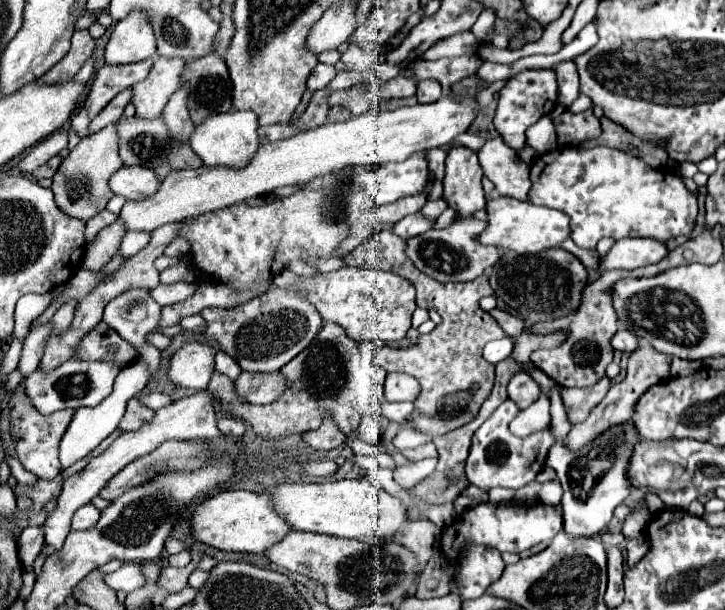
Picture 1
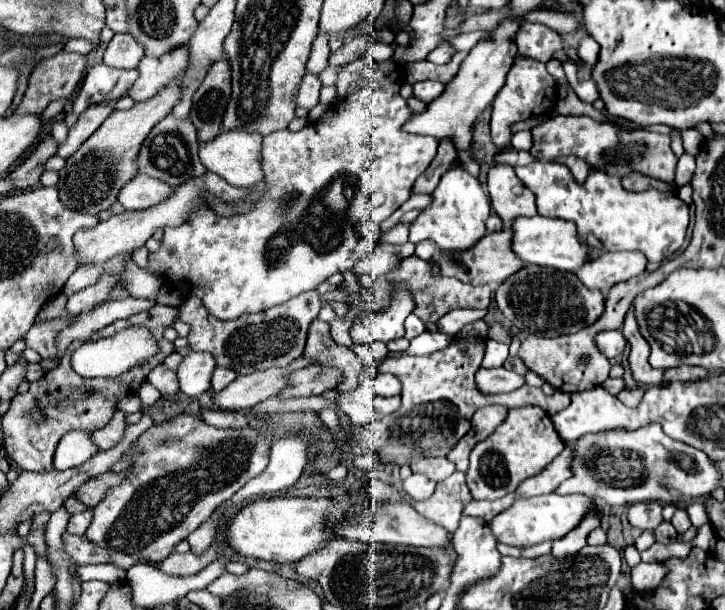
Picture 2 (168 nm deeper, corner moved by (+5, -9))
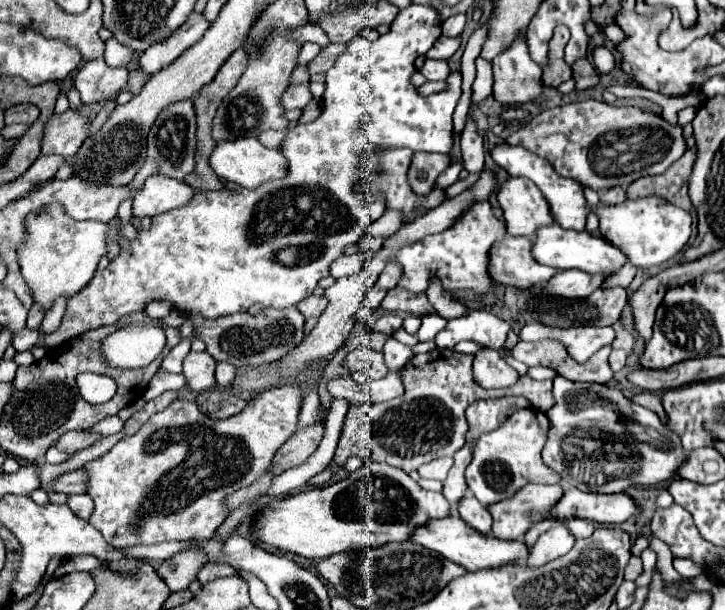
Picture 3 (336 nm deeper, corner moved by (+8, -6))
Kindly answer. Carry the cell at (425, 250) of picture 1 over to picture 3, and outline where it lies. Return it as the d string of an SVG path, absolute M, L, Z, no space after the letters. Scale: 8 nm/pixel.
M507 236L505 240L497 242L489 254L491 278L503 286L517 286L521 290L551 280L559 270L539 264L531 256L531 248L531 238Z

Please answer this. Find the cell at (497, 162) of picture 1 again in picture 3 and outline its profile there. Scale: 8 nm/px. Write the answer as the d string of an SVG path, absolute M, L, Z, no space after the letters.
M509 178L499 186L497 200L503 208L507 234L533 238L541 226L555 224L541 190L527 178Z

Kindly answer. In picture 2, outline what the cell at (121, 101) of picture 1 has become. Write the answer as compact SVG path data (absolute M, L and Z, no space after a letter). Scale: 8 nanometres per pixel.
M108 103L94 105L94 107L86 109L86 111L78 117L76 125L68 131L68 139L58 147L58 153L56 153L56 155L60 155L60 157L66 159L66 157L70 157L74 151L78 151L78 147L110 117L112 111L114 111L114 107L108 105Z

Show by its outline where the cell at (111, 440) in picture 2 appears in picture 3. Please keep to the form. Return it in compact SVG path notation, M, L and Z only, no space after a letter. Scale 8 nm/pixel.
M83 430L83 432L67 432L67 434L63 434L59 440L57 440L57 448L59 450L63 450L63 452L67 452L67 454L75 454L77 450L83 450L83 448L87 448L87 446L91 446L95 440L99 440L101 436L99 434L93 434L93 432L87 432L87 430Z

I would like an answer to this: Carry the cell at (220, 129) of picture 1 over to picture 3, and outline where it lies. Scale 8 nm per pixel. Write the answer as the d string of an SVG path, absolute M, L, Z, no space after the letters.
M239 138L233 142L219 142L215 152L209 158L211 168L219 178L225 178L229 182L235 182L243 188L255 190L267 180L283 178L287 172L287 158L281 156L277 148L265 148L257 138Z

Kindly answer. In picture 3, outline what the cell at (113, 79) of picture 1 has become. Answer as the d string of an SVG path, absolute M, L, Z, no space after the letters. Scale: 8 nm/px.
M103 58L89 60L75 76L75 88L81 92L81 102L99 102L115 98L127 84L127 68L111 68Z

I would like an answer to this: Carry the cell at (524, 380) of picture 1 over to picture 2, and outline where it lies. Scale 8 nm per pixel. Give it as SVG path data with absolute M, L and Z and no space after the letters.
M496 367L496 369L478 369L476 383L482 391L510 393L514 389L520 389L526 381L522 375L518 375L514 371L508 371L504 367Z

